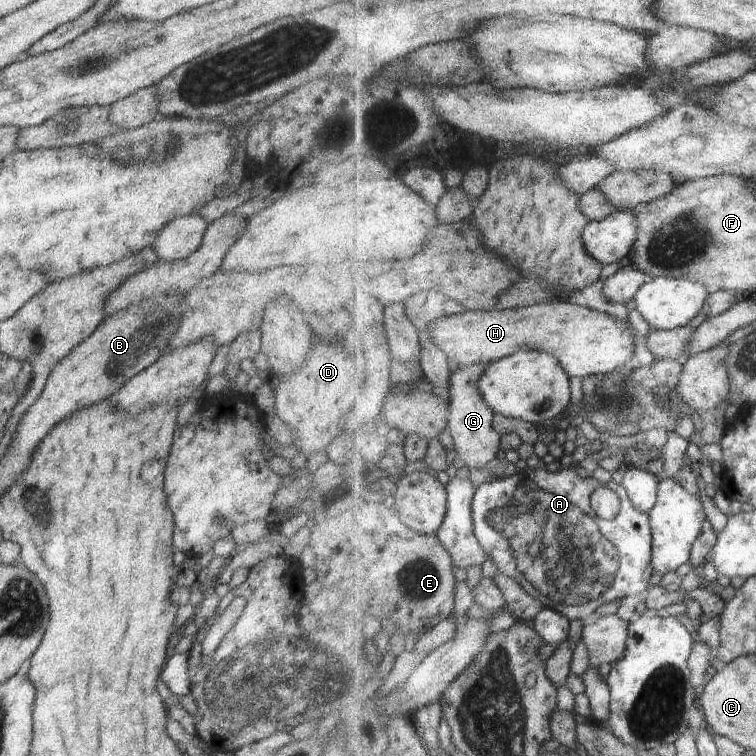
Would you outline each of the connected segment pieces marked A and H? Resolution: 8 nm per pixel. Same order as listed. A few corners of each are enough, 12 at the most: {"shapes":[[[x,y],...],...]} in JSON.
{"shapes":[[[578,466],[478,488],[475,532],[543,609],[652,584],[650,516]],[[560,298],[438,321],[460,367],[521,351],[586,380],[637,362],[629,321]]]}

